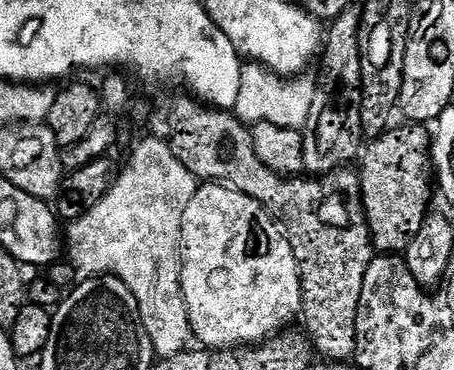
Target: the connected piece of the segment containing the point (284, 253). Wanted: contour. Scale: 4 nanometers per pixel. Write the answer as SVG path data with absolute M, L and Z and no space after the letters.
M202 184L194 193L192 204L182 217L182 237L180 239L180 265L182 264L182 282L180 281L180 295L186 302L187 316L190 318L190 329L195 339L199 338L203 347L211 351L227 348L242 348L247 344L258 344L271 336L277 335L287 325L286 317L295 310L302 309L302 281L298 275L298 261L288 244L285 233L280 229L277 221L252 196L233 189L225 184Z

